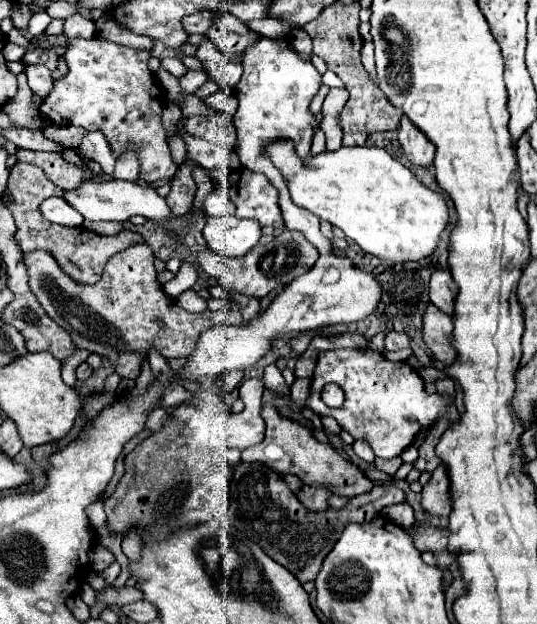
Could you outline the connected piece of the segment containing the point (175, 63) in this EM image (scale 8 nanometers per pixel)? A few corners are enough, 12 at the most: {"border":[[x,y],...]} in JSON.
{"border":[[163,59],[161,67],[183,77],[187,67],[179,59]]}

